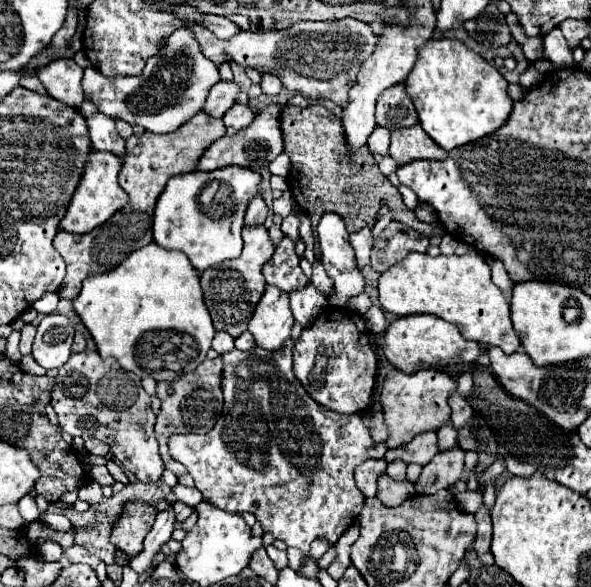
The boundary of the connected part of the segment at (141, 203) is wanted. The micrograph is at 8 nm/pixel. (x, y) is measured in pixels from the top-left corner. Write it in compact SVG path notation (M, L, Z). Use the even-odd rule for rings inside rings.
M204 111L196 113L186 125L182 125L178 131L168 135L154 135L154 133L142 133L132 135L126 141L126 159L120 171L120 187L128 193L130 201L124 209L120 209L114 217L110 217L104 225L96 227L90 233L74 235L68 231L58 231L54 237L54 249L62 255L66 263L66 277L62 281L62 287L58 295L62 299L74 299L80 293L82 281L90 273L104 273L120 265L132 251L152 243L152 213L156 199L160 197L160 191L166 187L168 179L174 175L184 175L188 171L194 171L198 165L198 159L206 151L206 147L220 139L226 133L222 119L212 119Z

